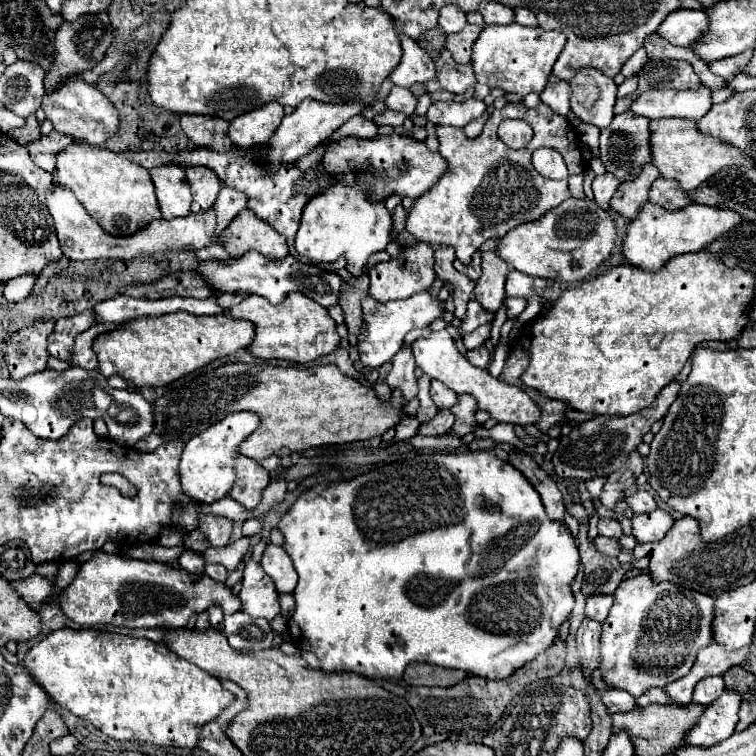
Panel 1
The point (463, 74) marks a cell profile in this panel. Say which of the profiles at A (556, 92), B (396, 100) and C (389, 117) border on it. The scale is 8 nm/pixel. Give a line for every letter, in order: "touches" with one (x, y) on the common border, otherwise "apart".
A: apart
B: apart
C: apart

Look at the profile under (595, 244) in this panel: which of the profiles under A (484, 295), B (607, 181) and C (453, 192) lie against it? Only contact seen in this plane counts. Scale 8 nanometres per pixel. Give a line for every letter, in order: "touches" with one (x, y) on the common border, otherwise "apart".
A: touches (504, 259)
B: touches (599, 204)
C: touches (537, 218)

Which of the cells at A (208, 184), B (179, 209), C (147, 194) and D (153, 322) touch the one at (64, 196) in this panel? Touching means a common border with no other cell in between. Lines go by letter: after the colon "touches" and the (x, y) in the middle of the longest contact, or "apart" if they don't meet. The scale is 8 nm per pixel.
A: touches (201, 211)
B: touches (176, 216)
C: touches (95, 220)
D: apart

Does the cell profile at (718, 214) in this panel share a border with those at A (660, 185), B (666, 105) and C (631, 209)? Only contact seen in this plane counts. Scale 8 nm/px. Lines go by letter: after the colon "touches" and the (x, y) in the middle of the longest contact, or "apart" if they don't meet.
A: touches (666, 209)
B: apart
C: touches (640, 211)

